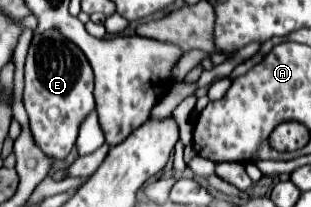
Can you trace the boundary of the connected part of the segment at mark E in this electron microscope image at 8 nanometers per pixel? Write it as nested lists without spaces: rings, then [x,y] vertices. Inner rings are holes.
[[[57,29],[33,35],[25,61],[25,91],[23,105],[29,113],[35,145],[49,157],[65,159],[75,145],[77,131],[87,113],[95,109],[93,71],[77,45],[61,37]]]

